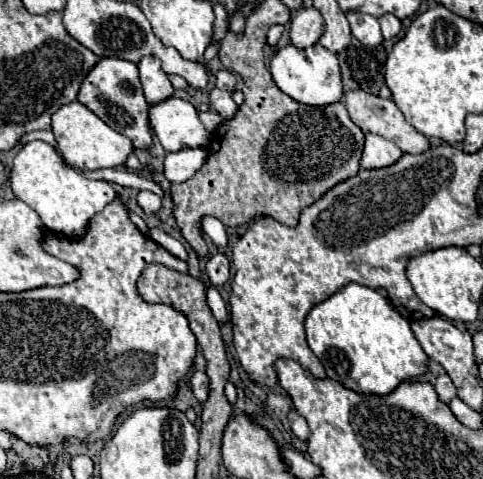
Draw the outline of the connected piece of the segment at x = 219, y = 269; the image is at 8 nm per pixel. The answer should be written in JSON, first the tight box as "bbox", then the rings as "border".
{"bbox":[207,258,229,286],"border":[[[209,258],[207,260],[207,274],[209,274],[209,280],[211,284],[215,286],[221,286],[229,280],[229,260],[225,258]]]}

